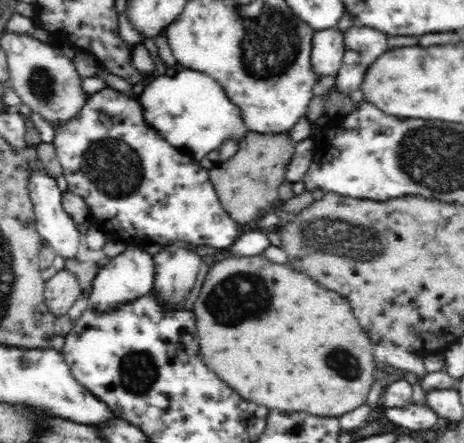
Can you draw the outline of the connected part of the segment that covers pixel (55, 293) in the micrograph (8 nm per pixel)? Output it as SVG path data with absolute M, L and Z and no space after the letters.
M65 269L58 271L44 283L44 294L47 308L53 318L67 315L69 309L79 299L82 288L79 287L77 276Z

